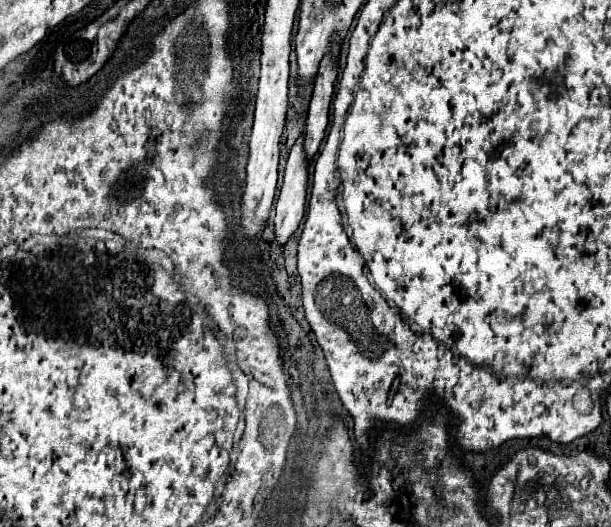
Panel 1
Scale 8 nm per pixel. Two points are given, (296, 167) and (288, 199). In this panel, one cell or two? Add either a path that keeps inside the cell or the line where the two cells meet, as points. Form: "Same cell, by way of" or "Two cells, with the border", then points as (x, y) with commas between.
Same cell, by way of (295, 183)

